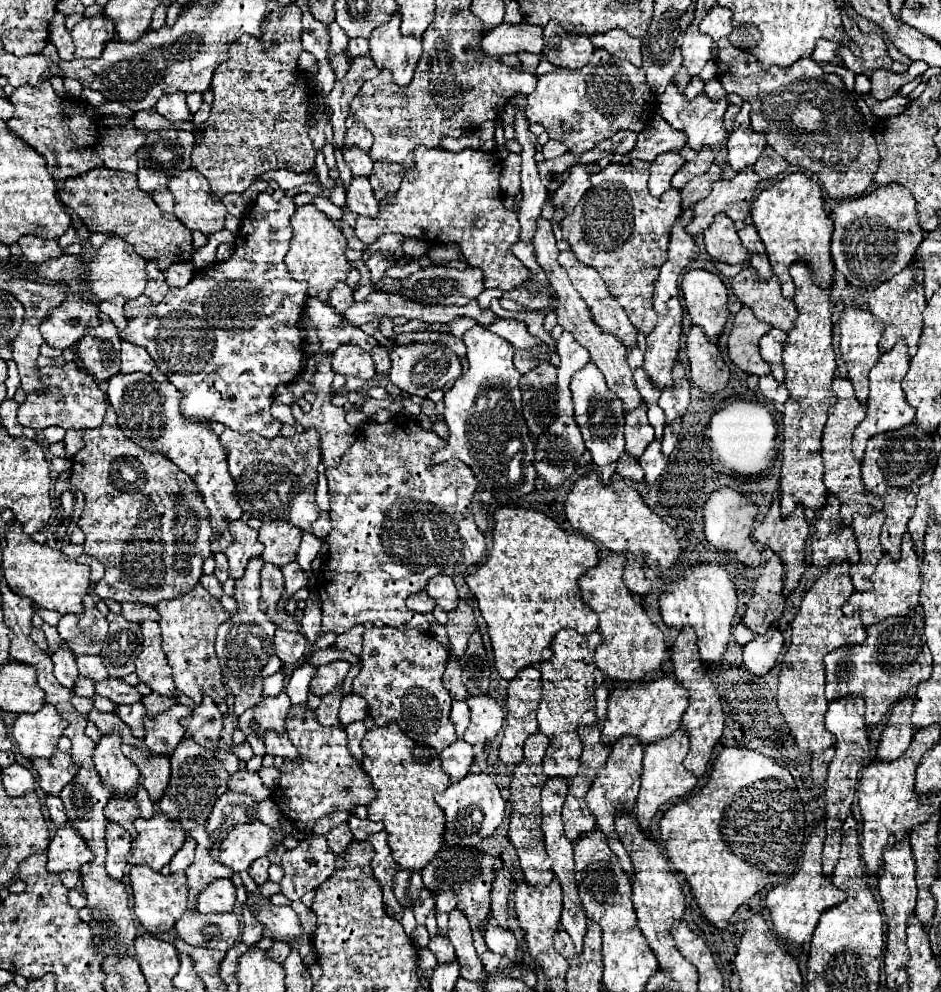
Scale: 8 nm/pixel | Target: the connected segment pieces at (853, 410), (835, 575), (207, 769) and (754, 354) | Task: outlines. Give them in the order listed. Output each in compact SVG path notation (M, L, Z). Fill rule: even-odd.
M836 377L834 383L832 383L832 387L834 387L834 393L838 395L838 401L828 411L828 421L826 421L828 433L824 433L824 437L822 437L824 485L828 487L830 493L834 493L840 499L840 517L842 517L842 521L846 525L850 525L854 513L866 515L866 513L870 513L874 509L882 509L882 499L878 499L878 497L866 497L868 491L866 491L866 487L862 487L860 463L852 455L852 435L854 435L854 429L858 427L858 423L866 415L866 405L862 405L858 399L854 399L856 395L854 395L850 379Z
M832 563L826 567L814 585L806 591L796 619L792 621L792 645L788 647L778 683L778 707L796 737L796 745L806 753L820 753L836 743L834 735L824 727L828 701L824 697L824 661L822 657L842 645L866 641L866 629L860 617L846 617L842 605L854 591L848 575L850 563Z
M184 737L182 743L178 743L170 759L172 759L172 777L162 799L158 801L158 809L170 821L178 821L180 829L188 833L190 829L206 823L216 799L228 789L230 773L216 759L216 751L206 751L204 747L198 747L198 743L194 743L194 739L190 737Z
M742 307L740 313L734 317L732 333L728 339L728 355L732 363L748 375L768 375L770 367L760 357L758 341L766 335L772 327L758 321L750 307Z

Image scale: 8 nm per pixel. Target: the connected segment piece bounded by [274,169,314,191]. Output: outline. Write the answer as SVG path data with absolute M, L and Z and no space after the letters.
M280 169L280 171L274 171L276 175L282 175L282 191L290 189L290 187L300 187L304 183L310 183L314 179L312 173L292 173L288 169Z

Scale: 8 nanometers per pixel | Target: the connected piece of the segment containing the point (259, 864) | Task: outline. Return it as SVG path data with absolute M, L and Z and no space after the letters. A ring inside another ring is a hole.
M262 857L262 859L256 859L256 861L248 867L248 873L250 873L250 877L252 877L258 885L262 885L262 883L268 881L268 867L270 867L268 857Z

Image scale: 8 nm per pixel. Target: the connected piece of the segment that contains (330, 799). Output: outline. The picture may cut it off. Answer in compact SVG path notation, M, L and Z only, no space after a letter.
M292 705L286 717L286 733L298 749L298 759L286 759L280 767L280 783L274 787L272 799L282 815L296 825L298 831L310 831L314 823L330 811L352 811L358 805L368 805L376 791L366 771L350 755L344 727L326 727L316 721L308 705Z

